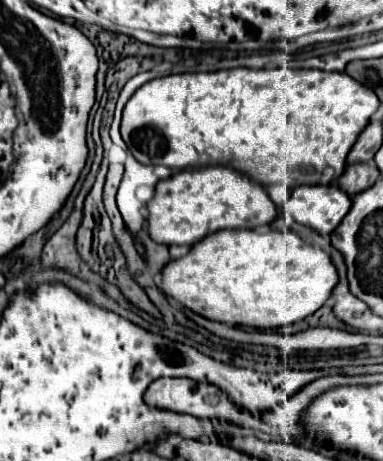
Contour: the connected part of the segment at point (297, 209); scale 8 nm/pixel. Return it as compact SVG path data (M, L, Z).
M302 185L286 203L288 215L320 235L330 235L350 211L350 197L332 185Z

